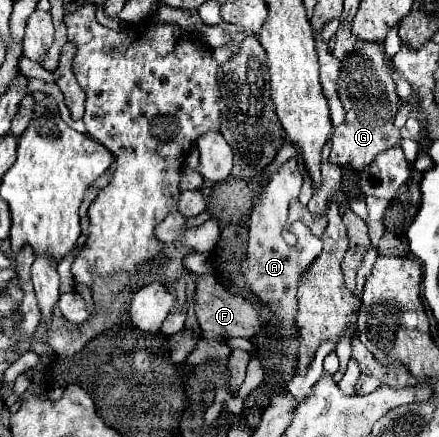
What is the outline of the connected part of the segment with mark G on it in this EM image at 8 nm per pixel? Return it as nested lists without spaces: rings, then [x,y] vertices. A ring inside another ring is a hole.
[[[359,43],[357,53],[349,53],[343,61],[337,87],[347,117],[341,127],[333,129],[331,163],[349,167],[353,171],[363,171],[381,151],[399,145],[401,133],[393,125],[399,109],[399,97],[387,67],[391,67],[391,59],[385,57],[385,51],[379,43]]]

